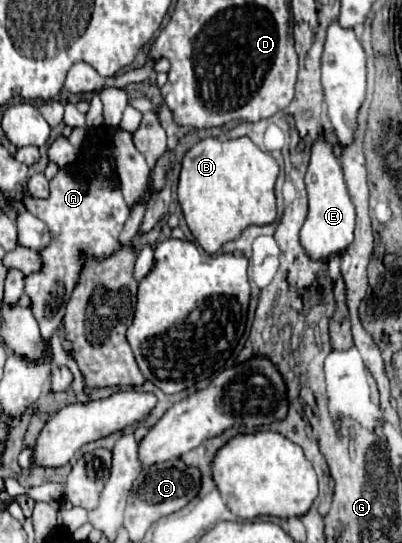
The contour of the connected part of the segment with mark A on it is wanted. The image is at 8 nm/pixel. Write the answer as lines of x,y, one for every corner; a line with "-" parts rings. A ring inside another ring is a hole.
88,133
86,135
86,143
84,143
84,151
82,151
82,157
68,167
60,167
58,173
50,179
50,195
46,199
36,199
28,193
22,195
22,205
32,213
36,215
38,219
42,219
50,233
52,233
52,241
48,247
40,249
38,255
42,259
42,267
38,273
30,273
26,275
26,287
24,287
24,293
32,299
32,313
40,325
40,333
44,337
44,341
48,341
50,345
50,339
52,335
60,329
62,325
62,319
64,319
64,309
66,309
66,303
70,301
70,295
72,291
76,289
78,281
80,281
80,273
86,265
86,261
90,259
104,259
104,257
110,257
116,247
118,247
118,235
120,235
120,229
124,227
128,215
130,215
130,209
122,197
122,189
116,185
114,181
114,171
112,173
104,173
102,171
102,165
100,165
100,147
108,145
108,135
104,133

